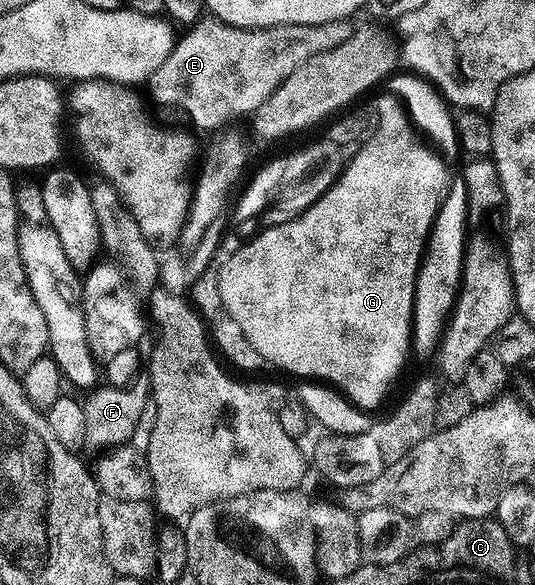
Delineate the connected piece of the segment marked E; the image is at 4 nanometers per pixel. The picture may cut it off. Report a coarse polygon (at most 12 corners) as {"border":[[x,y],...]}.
{"border":[[348,19],[184,29],[147,87],[194,129],[256,112]]}

